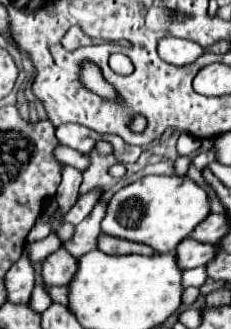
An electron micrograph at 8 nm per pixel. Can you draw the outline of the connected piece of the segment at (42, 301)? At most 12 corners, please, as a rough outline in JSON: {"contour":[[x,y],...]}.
{"contour":[[46,285],[34,287],[34,297],[30,301],[32,309],[38,313],[46,311],[52,303]]}

